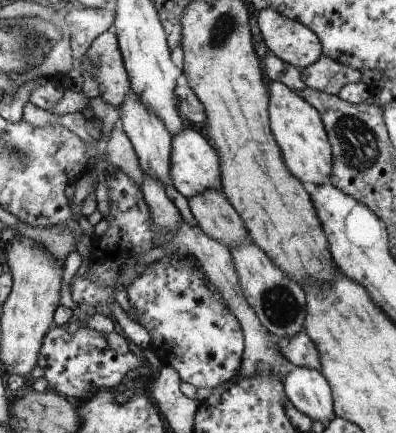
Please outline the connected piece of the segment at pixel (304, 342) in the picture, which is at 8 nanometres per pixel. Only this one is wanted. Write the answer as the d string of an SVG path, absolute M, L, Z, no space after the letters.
M304 330L293 338L276 338L277 350L281 356L296 367L306 367L321 371L318 348L311 342Z

